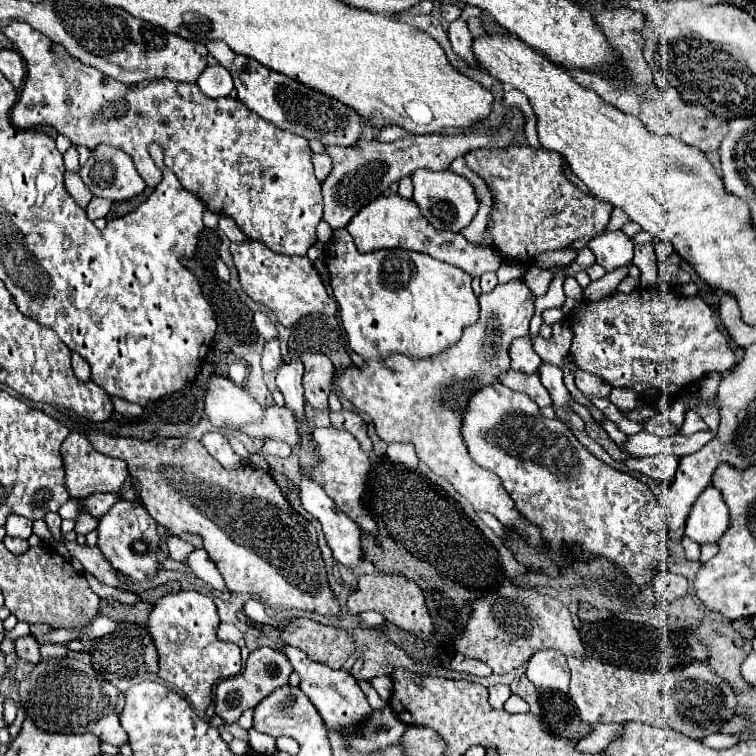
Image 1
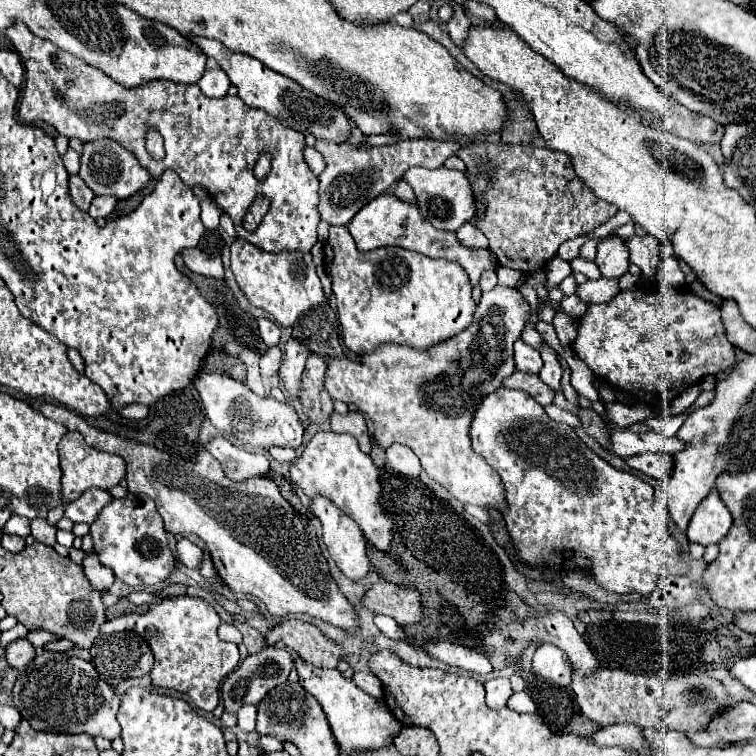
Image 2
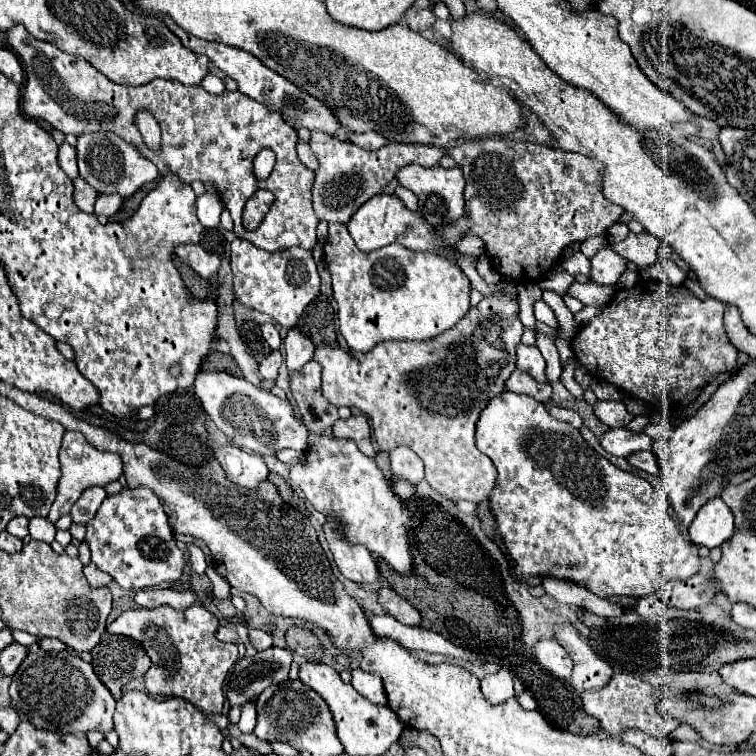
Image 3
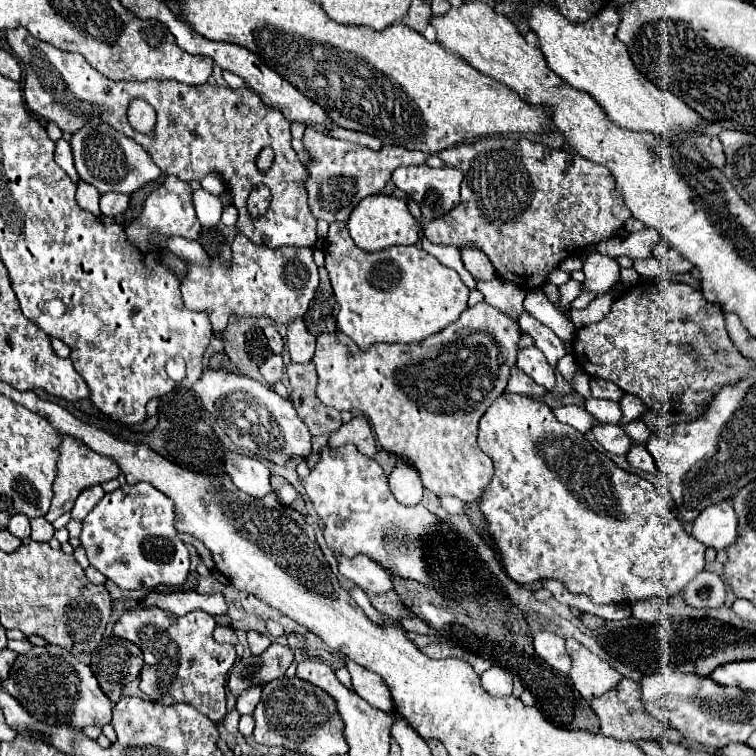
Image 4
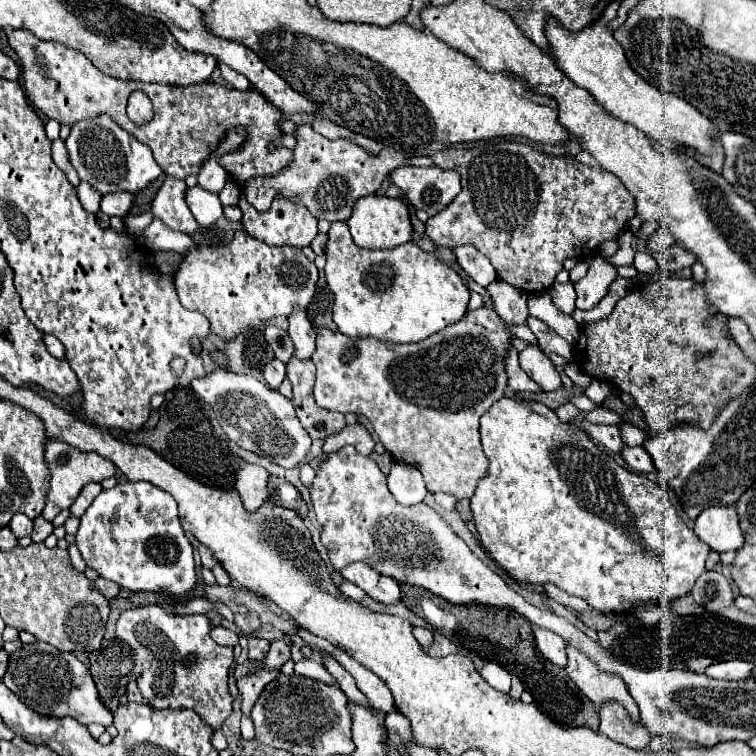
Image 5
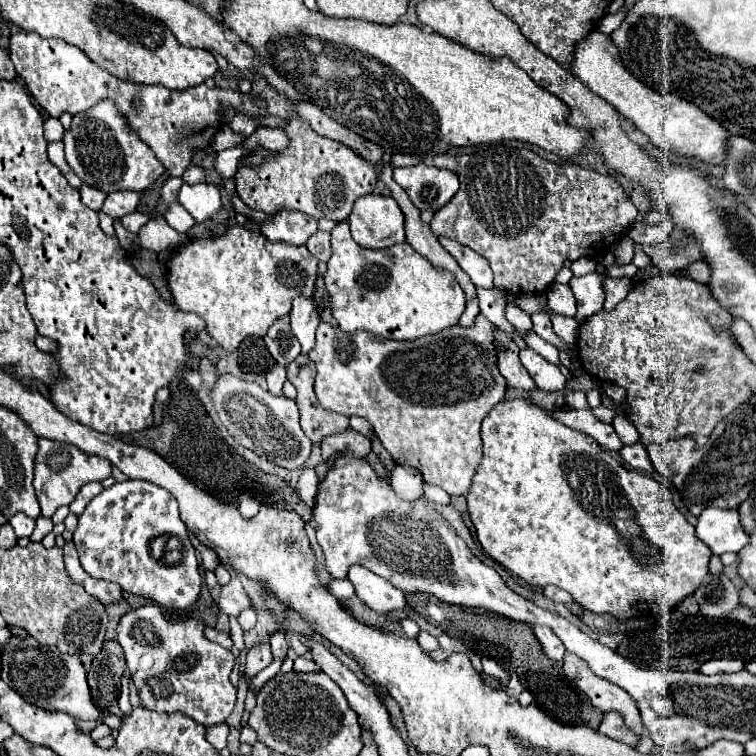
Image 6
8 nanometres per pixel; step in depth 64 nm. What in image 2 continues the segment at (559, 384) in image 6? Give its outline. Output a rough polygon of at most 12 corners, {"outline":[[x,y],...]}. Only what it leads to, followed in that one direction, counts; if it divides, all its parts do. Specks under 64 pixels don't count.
{"outline":[[522,338],[514,344],[516,370],[538,374],[540,352]]}

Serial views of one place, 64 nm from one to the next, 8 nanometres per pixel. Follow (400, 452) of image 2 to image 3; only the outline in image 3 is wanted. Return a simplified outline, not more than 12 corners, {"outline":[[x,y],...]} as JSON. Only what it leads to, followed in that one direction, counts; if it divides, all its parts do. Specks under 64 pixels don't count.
{"outline":[[406,446],[390,450],[396,476],[412,484],[424,478],[422,460]]}

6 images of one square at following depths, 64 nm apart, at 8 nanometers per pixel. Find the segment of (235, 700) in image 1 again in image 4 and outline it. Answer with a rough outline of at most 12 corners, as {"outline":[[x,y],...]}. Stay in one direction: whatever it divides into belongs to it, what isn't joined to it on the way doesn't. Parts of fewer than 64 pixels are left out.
{"outline":[[270,644],[266,652],[240,658],[228,688],[244,690],[284,678],[294,654]]}

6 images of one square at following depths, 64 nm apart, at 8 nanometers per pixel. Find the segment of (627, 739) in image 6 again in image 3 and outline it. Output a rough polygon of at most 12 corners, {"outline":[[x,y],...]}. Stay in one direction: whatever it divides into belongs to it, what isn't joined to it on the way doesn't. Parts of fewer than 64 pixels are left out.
{"outline":[[612,674],[582,690],[584,712],[608,734],[640,728],[666,738],[680,726],[656,710],[658,684]]}

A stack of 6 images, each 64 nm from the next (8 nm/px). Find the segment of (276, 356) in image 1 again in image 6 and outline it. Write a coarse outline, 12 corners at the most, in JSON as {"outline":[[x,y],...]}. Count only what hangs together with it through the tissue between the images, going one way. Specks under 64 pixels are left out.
{"outline":[[274,364],[266,372],[268,390],[274,396],[282,394],[286,368]]}

